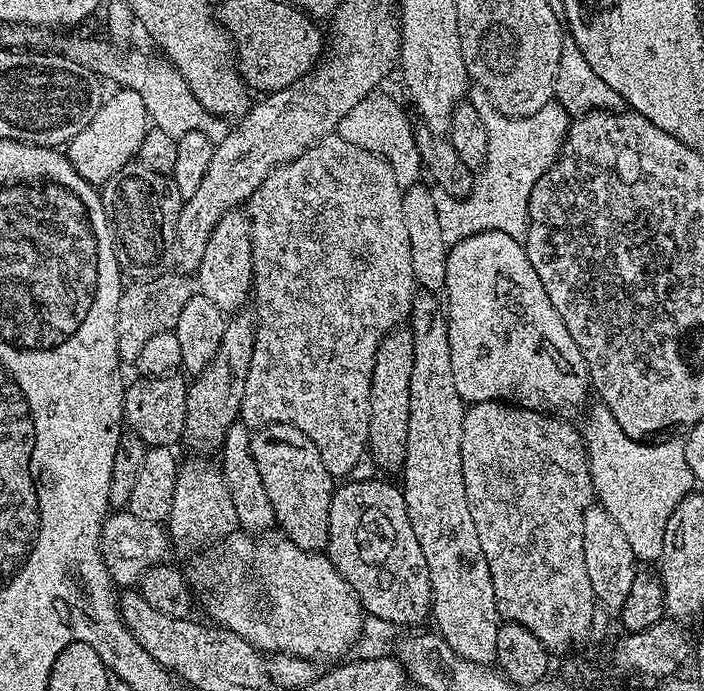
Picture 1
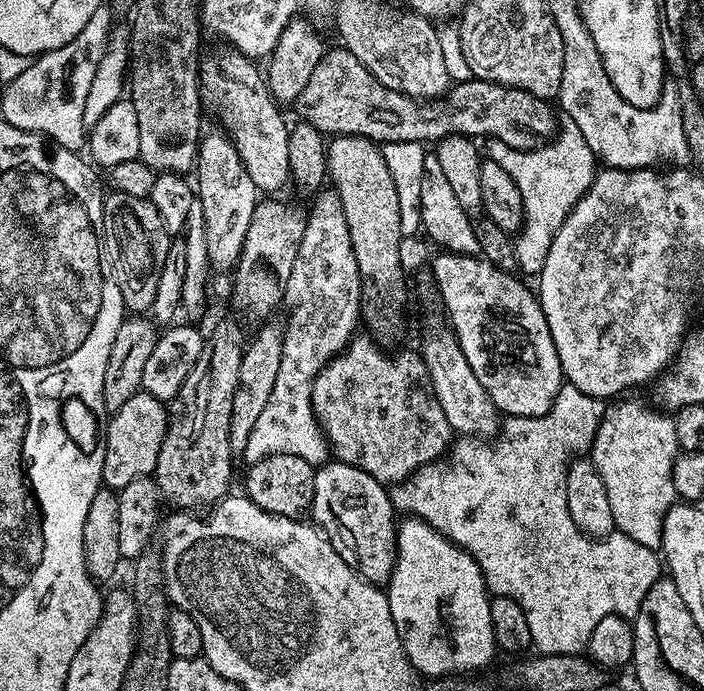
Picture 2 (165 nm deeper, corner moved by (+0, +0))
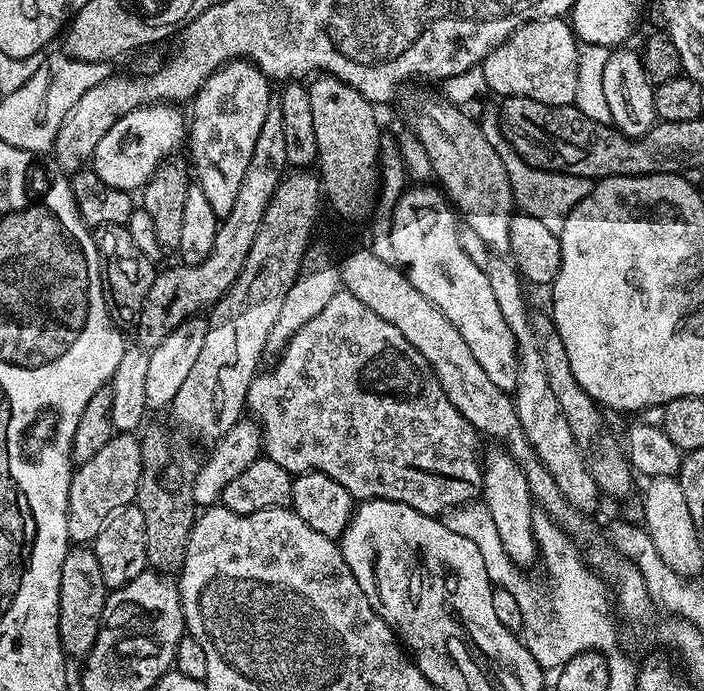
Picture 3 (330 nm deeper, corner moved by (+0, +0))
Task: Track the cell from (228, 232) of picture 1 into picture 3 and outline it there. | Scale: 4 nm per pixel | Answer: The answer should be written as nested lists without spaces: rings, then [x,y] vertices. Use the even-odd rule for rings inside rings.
[[[246,59],[231,60],[210,74],[190,101],[191,167],[195,183],[202,194],[206,194],[206,202],[210,202],[210,210],[214,210],[217,218],[230,214],[234,198],[238,198],[246,166],[250,166],[250,157],[254,155],[254,142],[262,131],[262,122],[266,122],[268,106],[274,100],[271,87],[273,85],[257,64]]]

